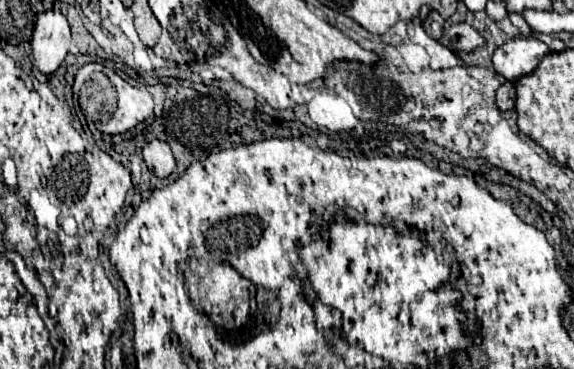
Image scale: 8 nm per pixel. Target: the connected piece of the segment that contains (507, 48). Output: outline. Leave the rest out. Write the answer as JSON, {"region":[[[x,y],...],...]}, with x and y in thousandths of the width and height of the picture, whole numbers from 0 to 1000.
{"region":[[[901,98],[883,108],[859,141],[859,184],[887,222],[925,201],[946,152],[956,146],[956,125],[929,98]]]}

